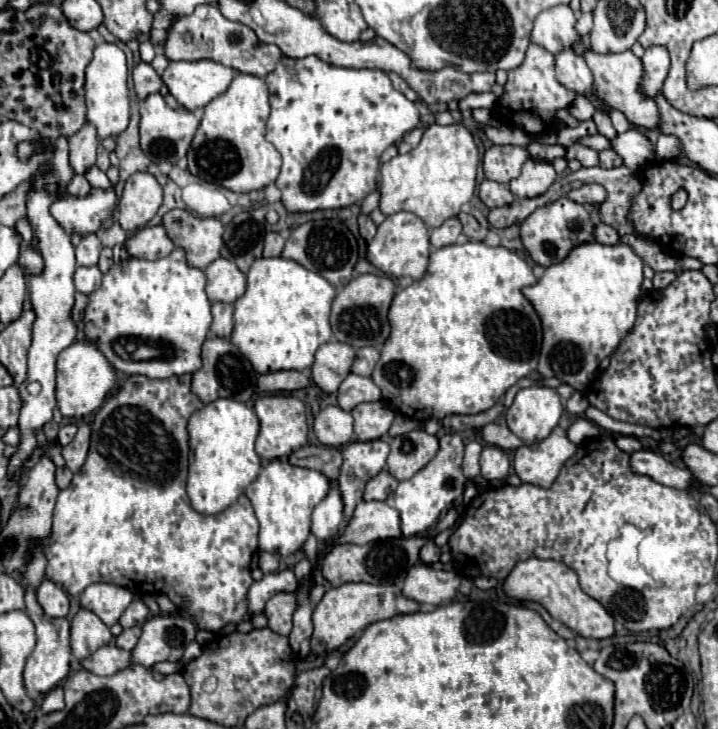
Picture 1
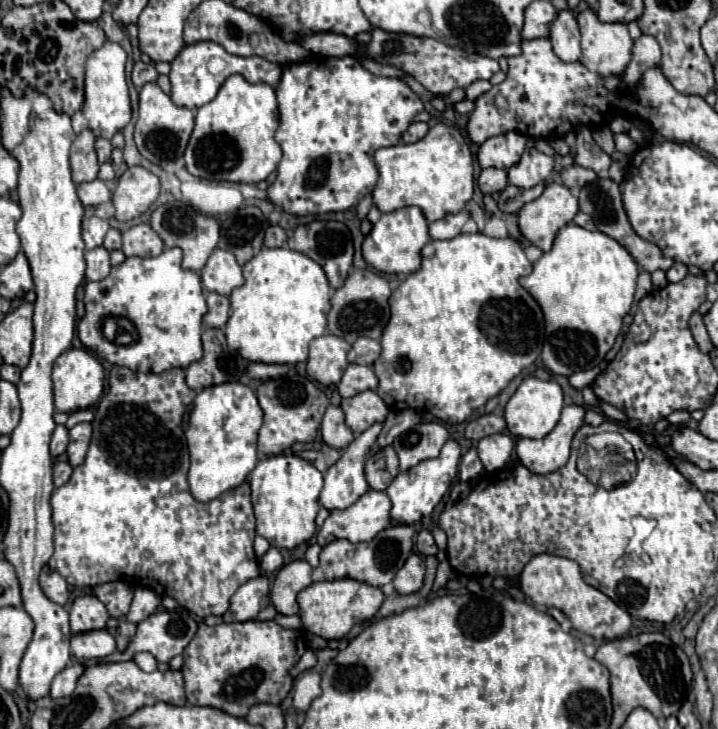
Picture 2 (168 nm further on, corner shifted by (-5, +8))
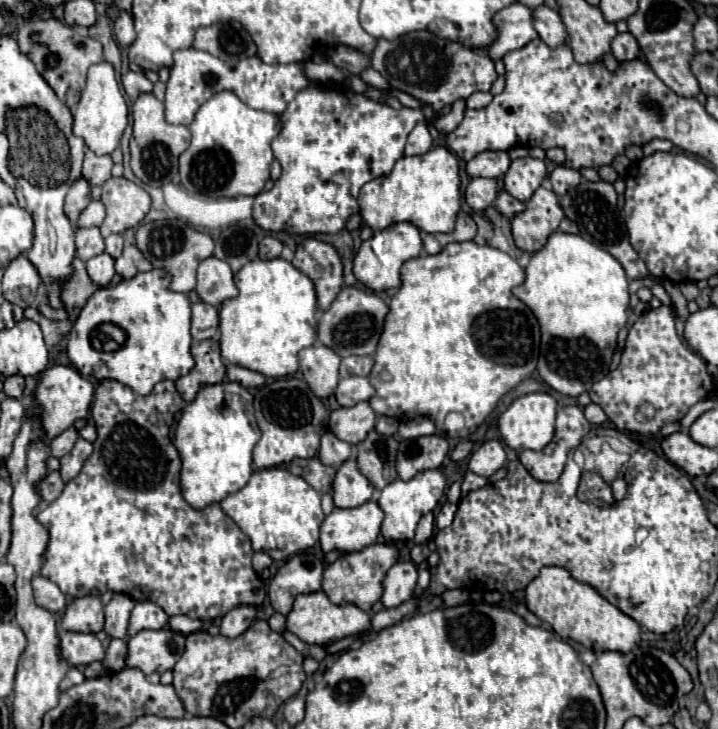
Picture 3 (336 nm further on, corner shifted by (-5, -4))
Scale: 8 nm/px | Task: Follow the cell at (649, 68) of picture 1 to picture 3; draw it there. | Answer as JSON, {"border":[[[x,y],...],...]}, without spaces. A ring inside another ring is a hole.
{"border":[[[618,32],[612,40],[612,54],[618,62],[640,58],[640,46],[636,44],[636,38],[630,32]]]}

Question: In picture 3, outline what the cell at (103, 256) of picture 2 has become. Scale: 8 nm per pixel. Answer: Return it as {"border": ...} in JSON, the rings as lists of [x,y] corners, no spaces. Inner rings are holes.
{"border":[[[104,252],[104,254],[98,254],[98,256],[94,256],[92,260],[86,262],[86,270],[88,270],[90,278],[92,278],[96,284],[106,286],[106,284],[112,280],[112,276],[116,274],[116,272],[114,272],[114,258],[108,256],[106,252]]]}

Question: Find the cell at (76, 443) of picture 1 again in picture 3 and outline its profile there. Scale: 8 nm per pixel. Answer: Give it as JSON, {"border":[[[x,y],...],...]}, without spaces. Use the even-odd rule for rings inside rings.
{"border":[[[78,438],[74,448],[66,456],[60,458],[60,476],[62,476],[62,480],[68,482],[68,480],[76,478],[90,454],[92,454],[92,444],[84,438]]]}

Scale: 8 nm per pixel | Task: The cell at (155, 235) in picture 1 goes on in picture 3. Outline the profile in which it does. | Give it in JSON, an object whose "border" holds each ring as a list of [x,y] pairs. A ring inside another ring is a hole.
{"border":[[[126,246],[122,256],[116,260],[116,274],[120,274],[122,278],[134,276],[136,272],[148,272],[148,270],[152,270],[152,264],[140,254],[136,246]]]}

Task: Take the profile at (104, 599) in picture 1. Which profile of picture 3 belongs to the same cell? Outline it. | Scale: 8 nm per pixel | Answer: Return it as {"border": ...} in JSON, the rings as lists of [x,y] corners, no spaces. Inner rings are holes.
{"border":[[[116,594],[104,608],[104,614],[106,614],[104,632],[112,638],[126,638],[128,618],[132,608],[134,608],[134,600],[130,596]]]}

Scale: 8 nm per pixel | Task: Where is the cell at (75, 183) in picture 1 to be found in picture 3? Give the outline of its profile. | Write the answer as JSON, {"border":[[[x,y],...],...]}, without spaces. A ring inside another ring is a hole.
{"border":[[[92,200],[86,210],[80,214],[78,218],[78,226],[80,228],[92,228],[92,226],[100,226],[104,222],[104,204],[100,200]]]}

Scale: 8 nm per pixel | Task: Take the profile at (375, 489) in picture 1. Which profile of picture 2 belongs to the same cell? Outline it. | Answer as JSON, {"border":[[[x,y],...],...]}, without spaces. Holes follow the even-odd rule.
{"border":[[[386,446],[366,460],[366,480],[372,490],[386,490],[388,484],[400,474],[398,456],[392,446]]]}

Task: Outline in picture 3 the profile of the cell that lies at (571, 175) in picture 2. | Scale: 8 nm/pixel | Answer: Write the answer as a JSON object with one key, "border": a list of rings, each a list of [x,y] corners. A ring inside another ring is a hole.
{"border":[[[556,166],[552,172],[550,172],[550,184],[552,184],[552,190],[558,194],[558,196],[564,196],[568,188],[576,186],[580,182],[580,172],[574,170],[574,168],[566,168],[566,166]]]}

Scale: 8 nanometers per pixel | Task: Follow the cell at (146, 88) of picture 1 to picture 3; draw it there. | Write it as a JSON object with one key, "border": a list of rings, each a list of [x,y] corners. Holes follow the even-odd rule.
{"border":[[[128,72],[128,74],[122,74],[122,86],[124,86],[124,92],[136,100],[138,94],[142,92],[152,92],[152,82],[140,74],[140,72]]]}

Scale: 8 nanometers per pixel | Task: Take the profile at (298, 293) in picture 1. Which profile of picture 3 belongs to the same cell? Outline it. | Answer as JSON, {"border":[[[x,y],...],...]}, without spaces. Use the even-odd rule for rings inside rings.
{"border":[[[252,260],[234,274],[238,296],[224,300],[220,316],[220,350],[230,364],[264,376],[282,378],[298,370],[298,352],[316,342],[316,292],[308,276],[290,262]]]}

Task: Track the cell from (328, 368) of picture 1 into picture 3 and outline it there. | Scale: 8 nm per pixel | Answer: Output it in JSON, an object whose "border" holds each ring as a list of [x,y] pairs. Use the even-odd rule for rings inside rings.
{"border":[[[312,344],[300,350],[298,362],[306,384],[312,388],[312,392],[316,392],[316,396],[328,398],[336,390],[340,378],[340,356],[336,356],[336,352],[332,352],[324,344]]]}

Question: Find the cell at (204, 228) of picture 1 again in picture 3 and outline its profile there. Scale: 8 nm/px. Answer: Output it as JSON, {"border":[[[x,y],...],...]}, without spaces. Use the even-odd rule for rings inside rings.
{"border":[[[156,220],[156,222],[150,222],[150,224],[140,224],[138,226],[136,248],[144,254],[144,258],[154,268],[162,268],[172,276],[170,288],[174,292],[188,294],[196,286],[196,268],[204,258],[212,256],[214,242],[208,234],[190,228],[182,220]]]}

